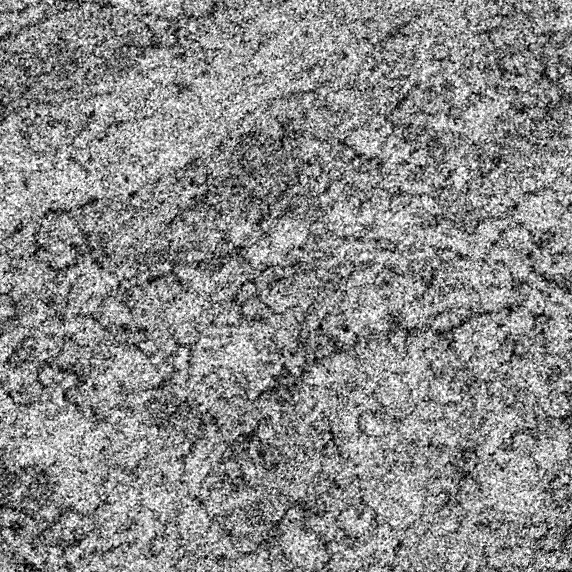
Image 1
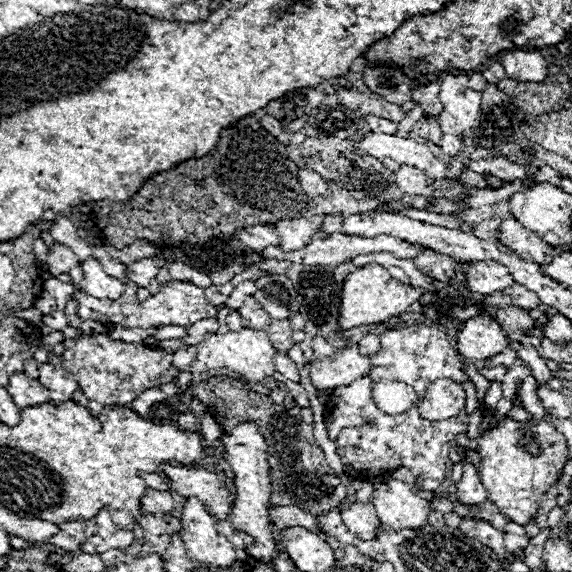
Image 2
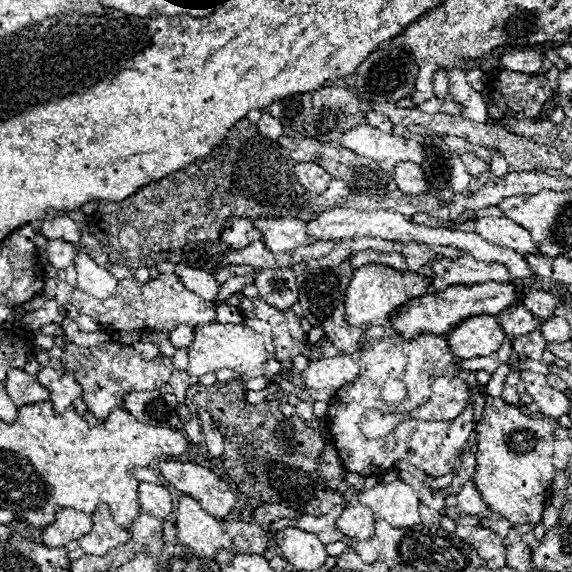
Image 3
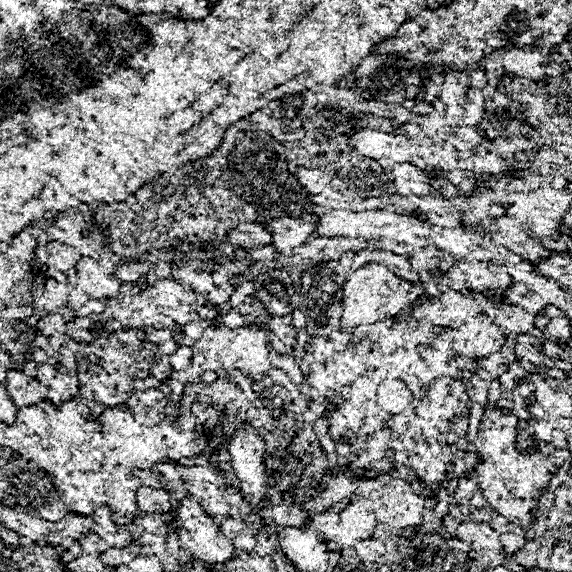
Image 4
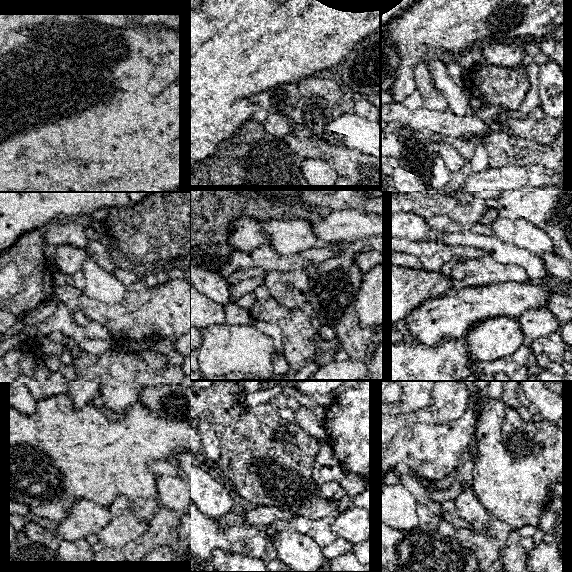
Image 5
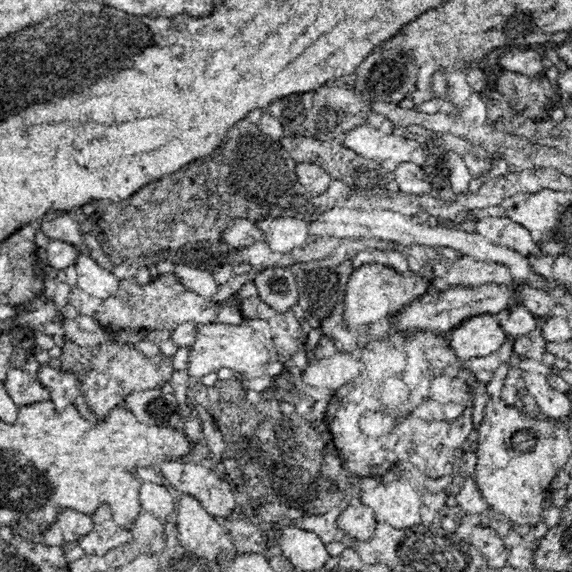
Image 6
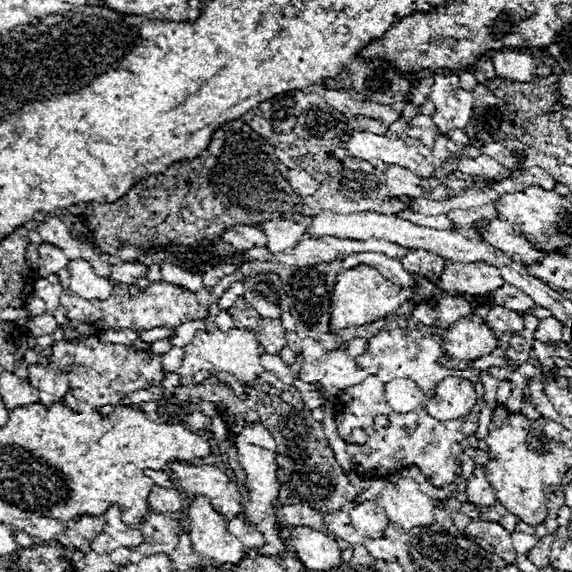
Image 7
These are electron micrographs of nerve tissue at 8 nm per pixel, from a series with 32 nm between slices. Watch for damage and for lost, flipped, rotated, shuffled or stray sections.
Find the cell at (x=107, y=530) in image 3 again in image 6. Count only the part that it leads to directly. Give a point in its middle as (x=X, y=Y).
(x=107, y=535)

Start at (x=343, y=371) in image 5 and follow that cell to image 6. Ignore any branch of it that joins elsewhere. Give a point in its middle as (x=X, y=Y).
(x=343, y=367)

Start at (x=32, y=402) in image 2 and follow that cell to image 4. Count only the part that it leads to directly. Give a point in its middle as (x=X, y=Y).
(x=25, y=390)

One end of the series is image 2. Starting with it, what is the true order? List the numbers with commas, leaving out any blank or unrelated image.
2, 7, 4, 1, 6, 3, 5

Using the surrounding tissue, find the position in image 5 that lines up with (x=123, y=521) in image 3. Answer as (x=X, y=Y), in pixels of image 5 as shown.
(x=142, y=514)

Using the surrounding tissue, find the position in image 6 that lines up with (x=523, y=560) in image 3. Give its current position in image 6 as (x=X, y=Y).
(x=523, y=560)

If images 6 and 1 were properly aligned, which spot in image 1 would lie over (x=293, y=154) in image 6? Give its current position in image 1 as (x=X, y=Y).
(x=293, y=154)

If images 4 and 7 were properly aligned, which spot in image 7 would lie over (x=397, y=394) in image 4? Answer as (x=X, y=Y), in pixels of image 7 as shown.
(x=407, y=393)

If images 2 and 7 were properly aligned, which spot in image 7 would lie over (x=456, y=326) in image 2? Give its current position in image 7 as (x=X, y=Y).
(x=446, y=327)

